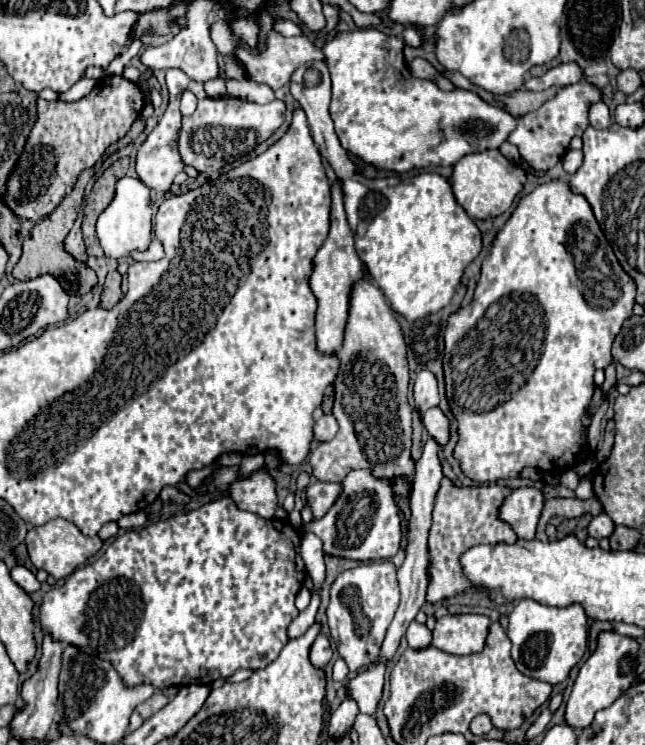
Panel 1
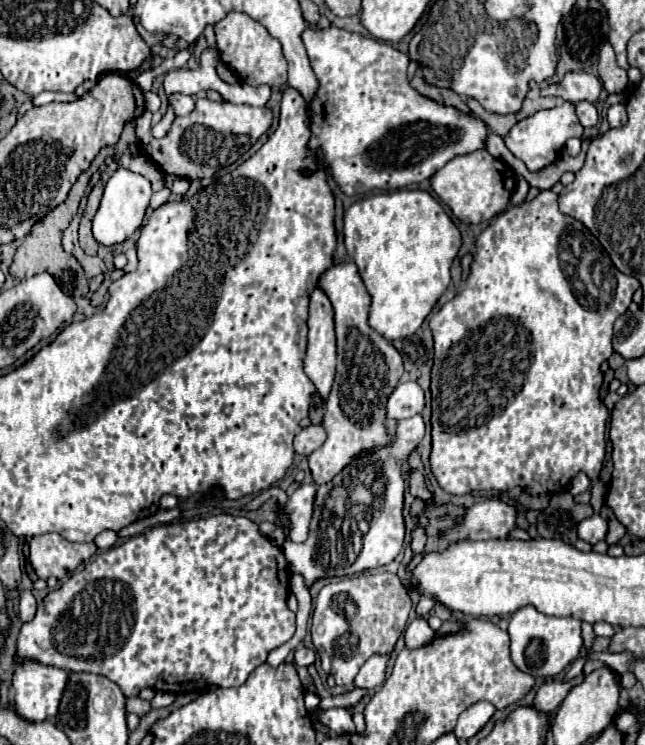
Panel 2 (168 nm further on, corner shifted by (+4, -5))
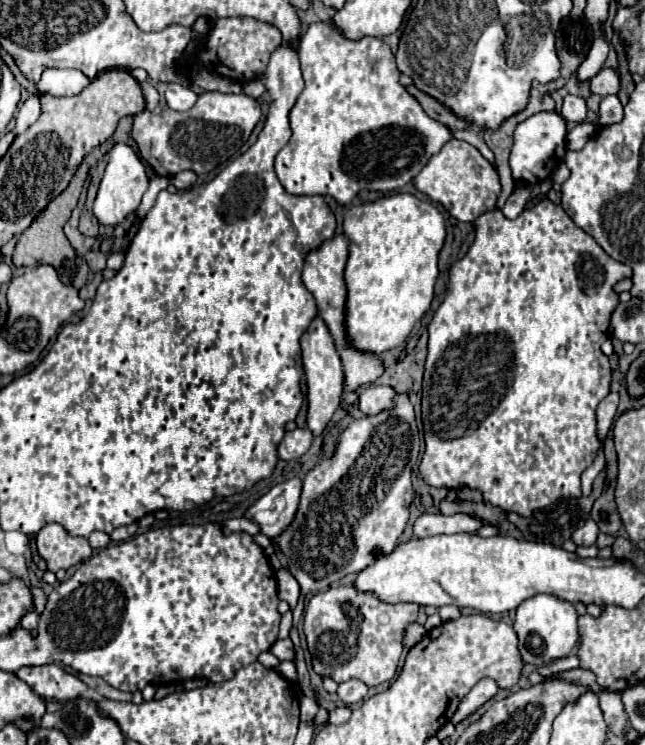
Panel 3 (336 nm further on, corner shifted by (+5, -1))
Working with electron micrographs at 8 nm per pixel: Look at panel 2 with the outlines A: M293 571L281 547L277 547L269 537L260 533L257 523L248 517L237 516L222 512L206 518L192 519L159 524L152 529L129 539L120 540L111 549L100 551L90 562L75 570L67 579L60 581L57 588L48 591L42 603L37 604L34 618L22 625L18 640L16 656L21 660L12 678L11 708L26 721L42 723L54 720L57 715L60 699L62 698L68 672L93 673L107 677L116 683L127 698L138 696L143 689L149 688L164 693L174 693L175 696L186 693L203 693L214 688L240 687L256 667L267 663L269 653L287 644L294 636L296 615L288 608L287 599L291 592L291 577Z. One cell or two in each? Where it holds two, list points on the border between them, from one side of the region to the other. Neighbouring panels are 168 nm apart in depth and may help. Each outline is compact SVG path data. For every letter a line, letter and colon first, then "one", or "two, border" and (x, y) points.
A: two, border (21, 661), (26, 658), (34, 658), (45, 664), (59, 666), (66, 670)

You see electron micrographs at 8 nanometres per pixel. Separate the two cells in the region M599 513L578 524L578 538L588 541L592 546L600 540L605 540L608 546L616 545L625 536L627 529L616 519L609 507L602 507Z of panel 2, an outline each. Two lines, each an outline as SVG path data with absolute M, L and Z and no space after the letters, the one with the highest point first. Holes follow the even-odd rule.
M602 507L599 513L608 520L608 534L605 542L608 546L616 545L625 536L627 529L616 519L614 512L609 507Z
M593 514L578 524L577 534L578 538L588 541L592 546L598 544L608 534L608 520L602 514Z

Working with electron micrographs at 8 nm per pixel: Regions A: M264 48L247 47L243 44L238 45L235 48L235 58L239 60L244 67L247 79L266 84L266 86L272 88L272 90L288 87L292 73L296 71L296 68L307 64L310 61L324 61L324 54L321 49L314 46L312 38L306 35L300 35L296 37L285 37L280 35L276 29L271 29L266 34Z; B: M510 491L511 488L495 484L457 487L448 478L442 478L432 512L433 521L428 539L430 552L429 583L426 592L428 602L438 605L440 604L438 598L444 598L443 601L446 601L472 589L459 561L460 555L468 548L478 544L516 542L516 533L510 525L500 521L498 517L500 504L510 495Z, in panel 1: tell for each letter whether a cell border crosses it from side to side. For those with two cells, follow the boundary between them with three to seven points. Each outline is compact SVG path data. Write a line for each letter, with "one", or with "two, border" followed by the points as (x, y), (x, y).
A: one
B: one

